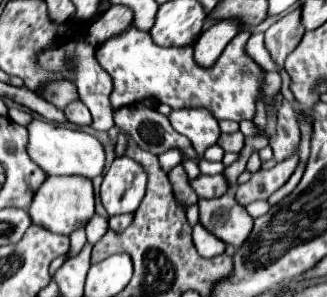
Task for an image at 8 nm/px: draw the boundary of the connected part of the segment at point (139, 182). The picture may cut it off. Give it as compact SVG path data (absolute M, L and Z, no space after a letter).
M116 156L104 176L100 198L110 216L134 212L140 206L148 184L146 170L128 156Z

